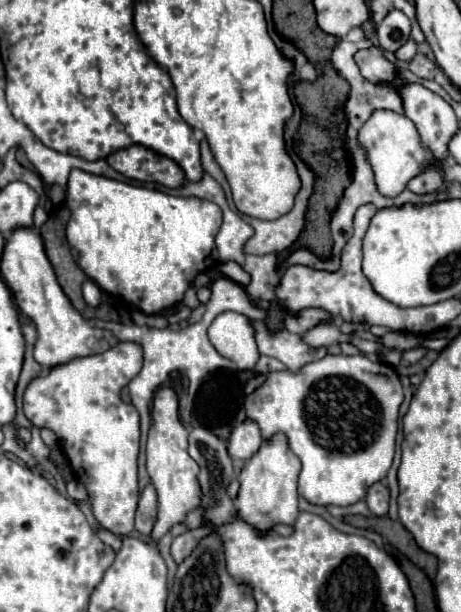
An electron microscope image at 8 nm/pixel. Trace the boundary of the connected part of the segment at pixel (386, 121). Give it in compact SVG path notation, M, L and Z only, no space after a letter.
M373 111L371 119L359 129L357 141L371 163L377 191L387 197L397 197L415 175L421 175L429 165L437 165L431 151L423 147L415 123L395 111Z

